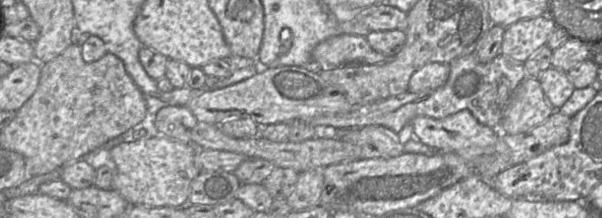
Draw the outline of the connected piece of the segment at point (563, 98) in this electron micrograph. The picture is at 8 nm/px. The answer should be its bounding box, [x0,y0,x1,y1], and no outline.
[538,66,575,110]

